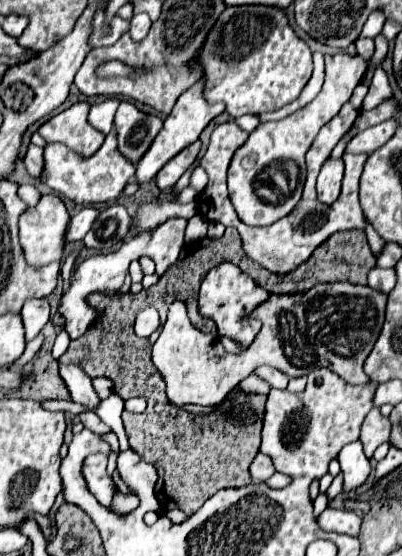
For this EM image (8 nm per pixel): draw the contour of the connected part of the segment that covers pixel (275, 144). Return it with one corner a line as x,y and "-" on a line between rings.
344,53
326,55
326,81
318,97
282,121
262,123
254,133
250,133
246,145
236,151
228,171
228,189
232,205
246,225
272,225
276,223
276,219
282,219
282,215
288,215
298,205
298,201
302,199
306,175
304,155
310,149
318,131
350,99
354,87
360,83
366,69
366,59
350,57

